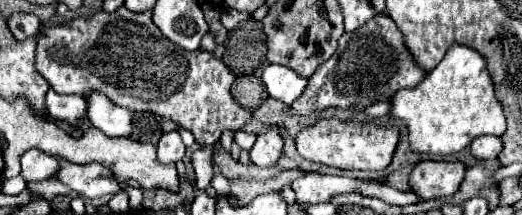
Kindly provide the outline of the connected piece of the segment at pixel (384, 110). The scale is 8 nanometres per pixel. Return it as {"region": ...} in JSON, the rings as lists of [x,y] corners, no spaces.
{"region":[[[389,97],[389,99],[383,99],[383,101],[377,101],[377,103],[373,103],[373,105],[369,105],[369,107],[365,107],[365,113],[367,113],[367,117],[369,119],[375,119],[375,117],[387,117],[389,115],[389,103],[391,103],[391,99],[393,97]]]}

